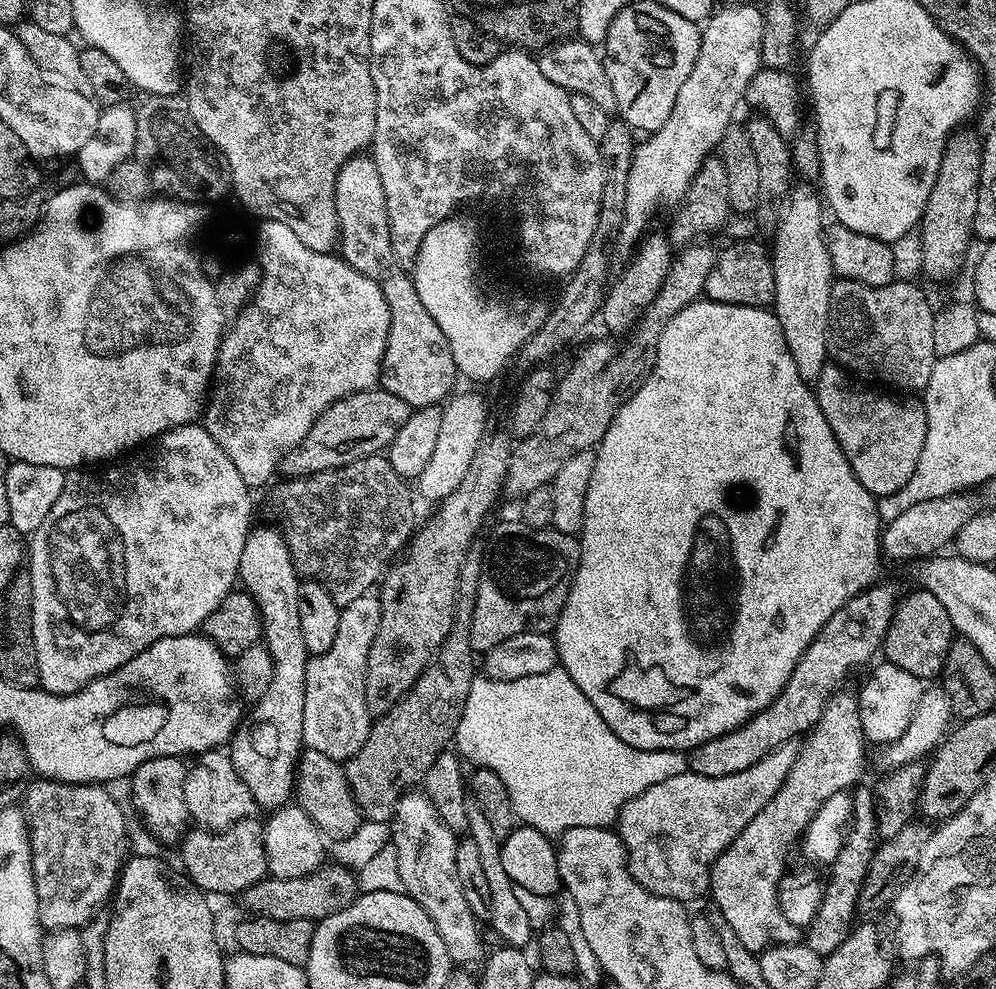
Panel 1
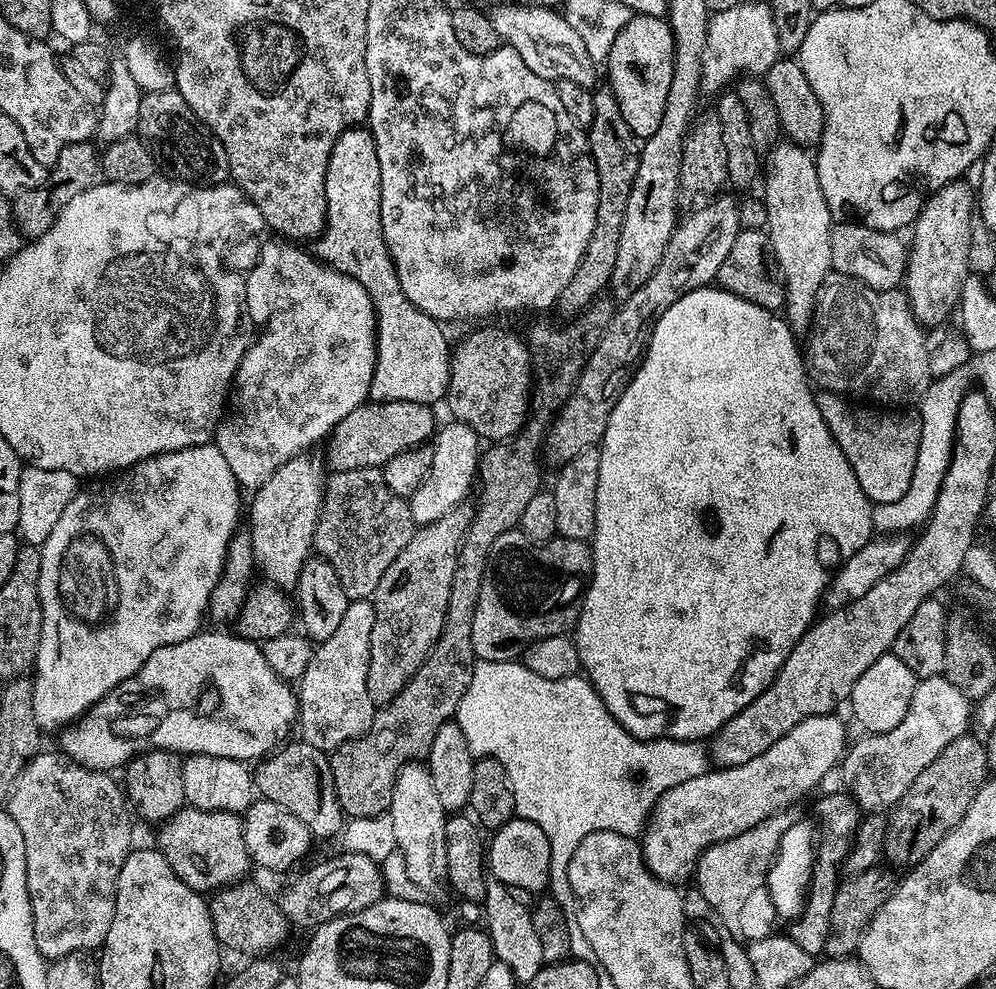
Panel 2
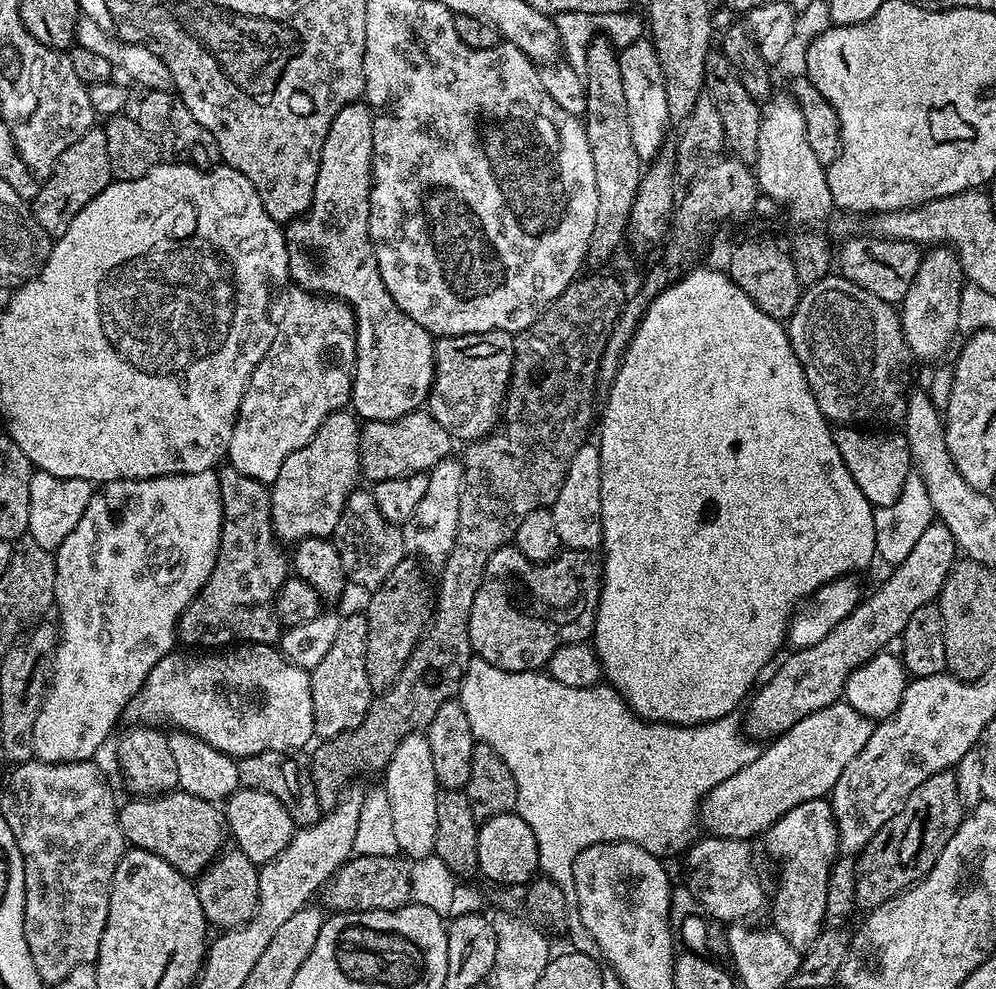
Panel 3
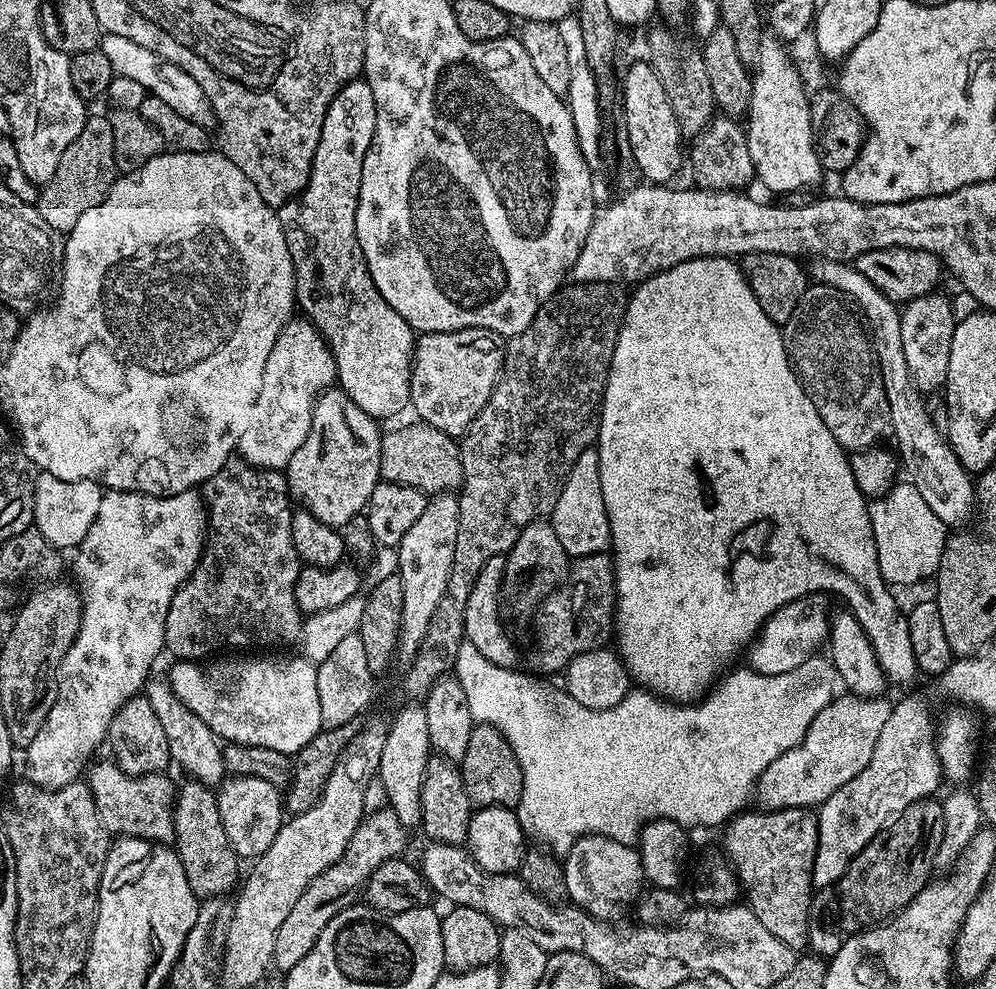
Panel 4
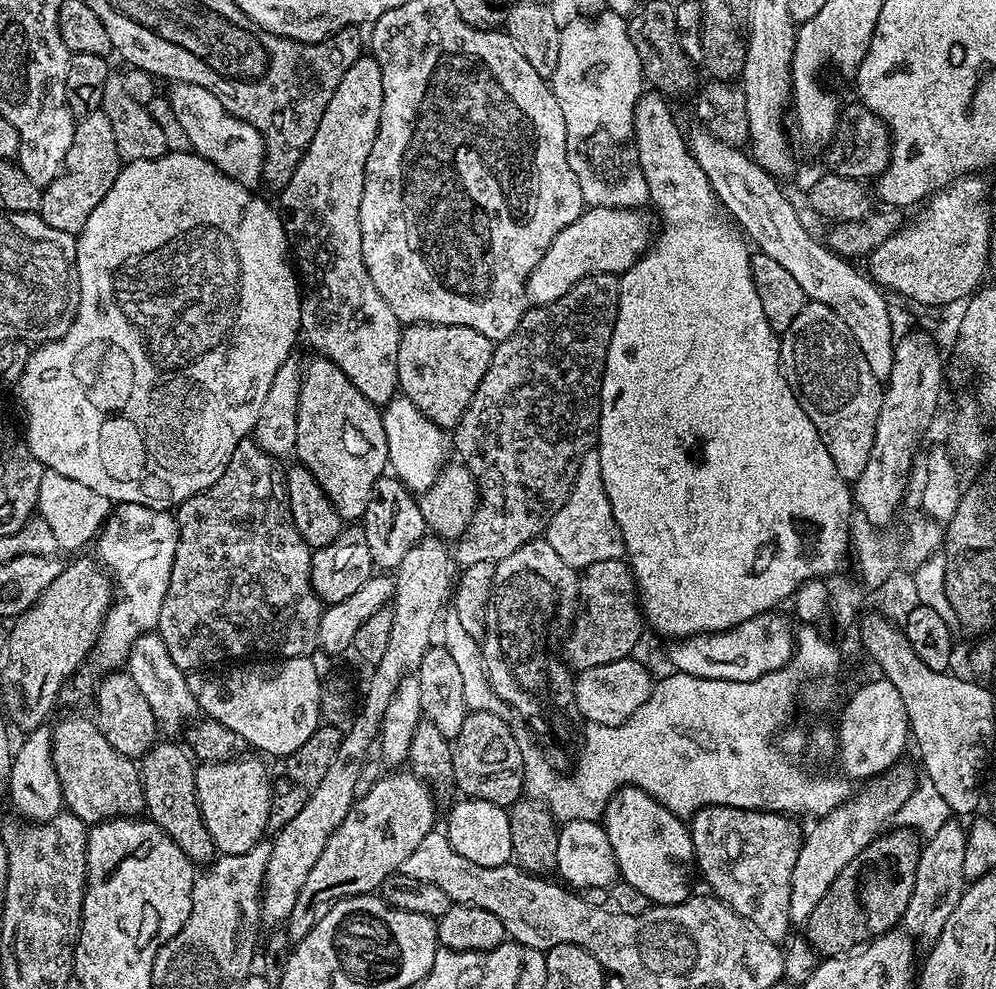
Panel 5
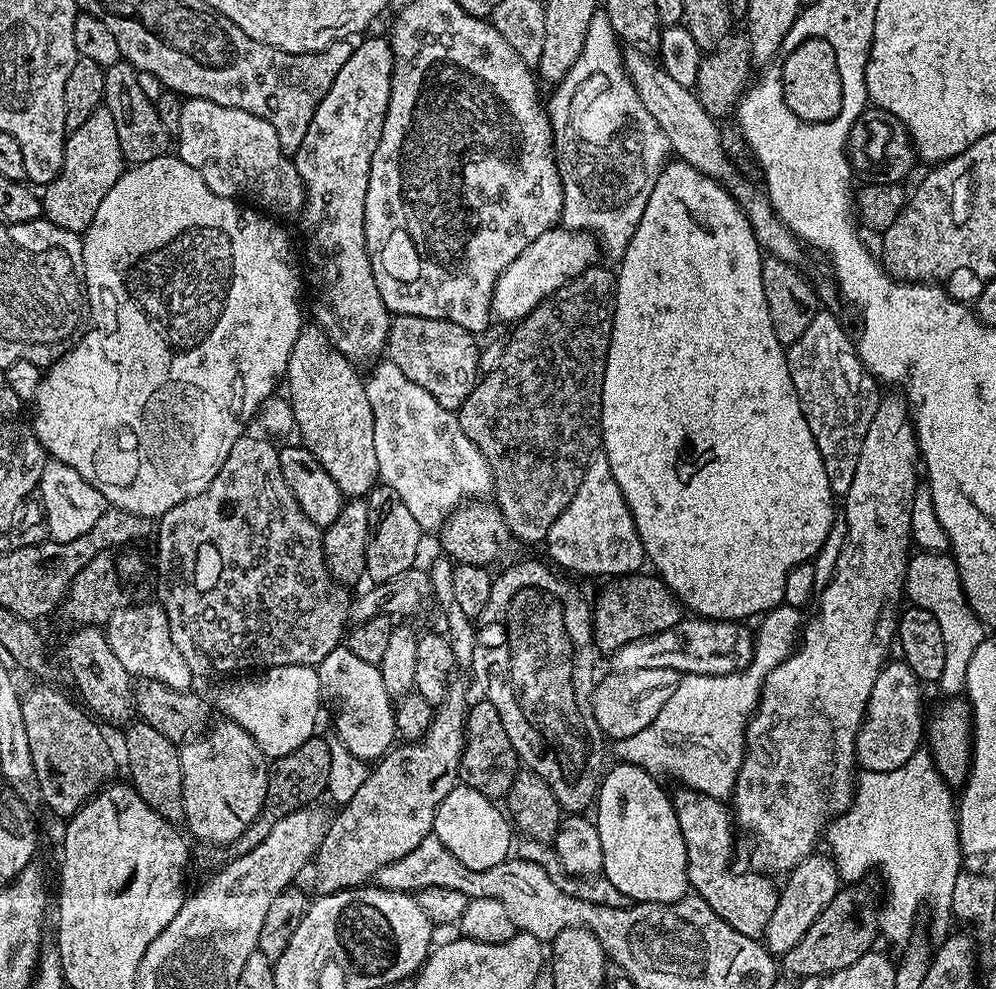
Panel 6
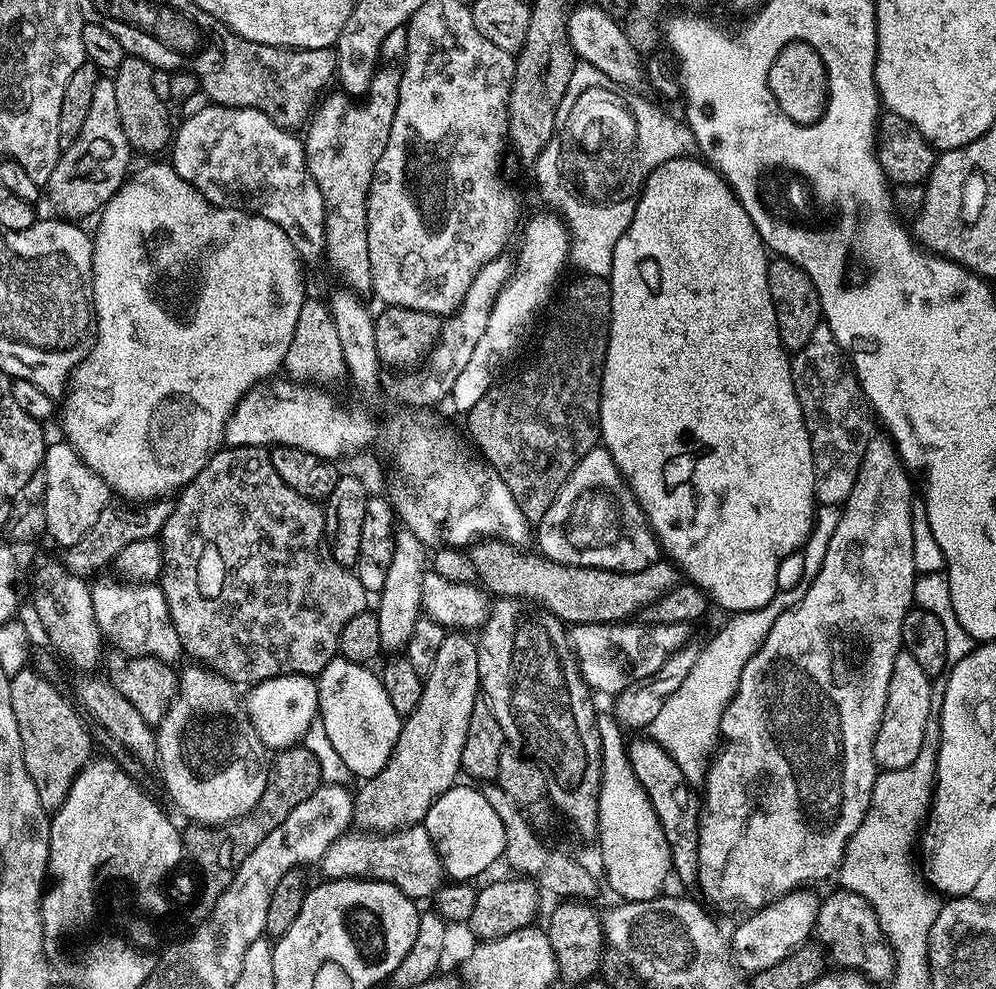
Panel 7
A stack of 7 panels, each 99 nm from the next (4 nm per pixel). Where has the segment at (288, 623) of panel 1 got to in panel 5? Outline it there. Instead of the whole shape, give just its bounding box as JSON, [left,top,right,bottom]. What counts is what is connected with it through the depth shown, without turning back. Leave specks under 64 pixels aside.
[295,358,388,522]

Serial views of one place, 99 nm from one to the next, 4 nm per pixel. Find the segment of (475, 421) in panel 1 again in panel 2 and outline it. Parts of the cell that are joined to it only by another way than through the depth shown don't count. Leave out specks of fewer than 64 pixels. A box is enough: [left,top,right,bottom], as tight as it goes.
[408,422,482,526]

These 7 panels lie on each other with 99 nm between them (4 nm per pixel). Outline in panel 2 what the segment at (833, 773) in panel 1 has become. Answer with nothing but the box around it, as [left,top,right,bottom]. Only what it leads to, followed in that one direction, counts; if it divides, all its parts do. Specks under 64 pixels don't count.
[694,810,798,933]

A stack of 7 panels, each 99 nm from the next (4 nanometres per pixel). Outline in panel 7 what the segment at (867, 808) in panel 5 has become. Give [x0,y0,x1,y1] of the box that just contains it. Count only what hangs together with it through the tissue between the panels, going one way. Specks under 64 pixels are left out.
[730,890,822,973]

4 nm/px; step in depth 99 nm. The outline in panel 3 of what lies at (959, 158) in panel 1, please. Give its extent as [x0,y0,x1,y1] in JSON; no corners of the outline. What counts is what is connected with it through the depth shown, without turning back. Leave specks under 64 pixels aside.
[899,246,966,361]

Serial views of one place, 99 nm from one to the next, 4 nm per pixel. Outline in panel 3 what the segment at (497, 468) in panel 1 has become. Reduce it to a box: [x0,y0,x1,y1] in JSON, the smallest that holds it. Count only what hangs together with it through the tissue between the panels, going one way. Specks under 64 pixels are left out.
[366,558,434,693]

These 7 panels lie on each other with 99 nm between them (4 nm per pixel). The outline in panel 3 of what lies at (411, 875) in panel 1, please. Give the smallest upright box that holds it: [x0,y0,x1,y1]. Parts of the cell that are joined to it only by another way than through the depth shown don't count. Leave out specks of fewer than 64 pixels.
[382,731,438,862]

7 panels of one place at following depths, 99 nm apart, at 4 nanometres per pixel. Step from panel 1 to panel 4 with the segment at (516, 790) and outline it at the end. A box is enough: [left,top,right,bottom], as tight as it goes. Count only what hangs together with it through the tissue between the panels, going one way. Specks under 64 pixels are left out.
[454,642,838,858]

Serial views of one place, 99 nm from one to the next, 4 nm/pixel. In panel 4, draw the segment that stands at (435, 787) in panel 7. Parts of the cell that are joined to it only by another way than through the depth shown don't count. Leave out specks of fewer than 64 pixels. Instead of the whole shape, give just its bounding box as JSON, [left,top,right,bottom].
[274,806,409,973]

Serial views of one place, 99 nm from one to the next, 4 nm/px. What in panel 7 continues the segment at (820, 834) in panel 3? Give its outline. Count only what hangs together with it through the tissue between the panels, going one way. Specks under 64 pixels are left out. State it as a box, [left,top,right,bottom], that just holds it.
[627,738,701,884]

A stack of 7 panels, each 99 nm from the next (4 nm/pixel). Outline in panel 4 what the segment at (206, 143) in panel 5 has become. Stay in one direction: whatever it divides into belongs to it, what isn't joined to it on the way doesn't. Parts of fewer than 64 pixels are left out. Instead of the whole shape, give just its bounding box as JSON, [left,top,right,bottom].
[98,32,213,126]

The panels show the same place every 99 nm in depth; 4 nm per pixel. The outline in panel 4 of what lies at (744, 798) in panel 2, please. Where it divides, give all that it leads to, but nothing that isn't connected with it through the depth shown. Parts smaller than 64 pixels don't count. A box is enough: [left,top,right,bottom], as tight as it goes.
[754,694,892,810]

